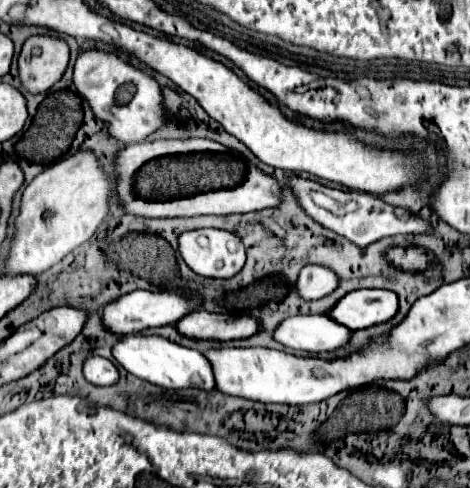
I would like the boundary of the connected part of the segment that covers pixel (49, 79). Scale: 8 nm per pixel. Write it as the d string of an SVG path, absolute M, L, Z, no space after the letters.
M30 36L20 52L18 70L22 84L40 94L50 90L64 74L68 66L70 48L58 36Z

